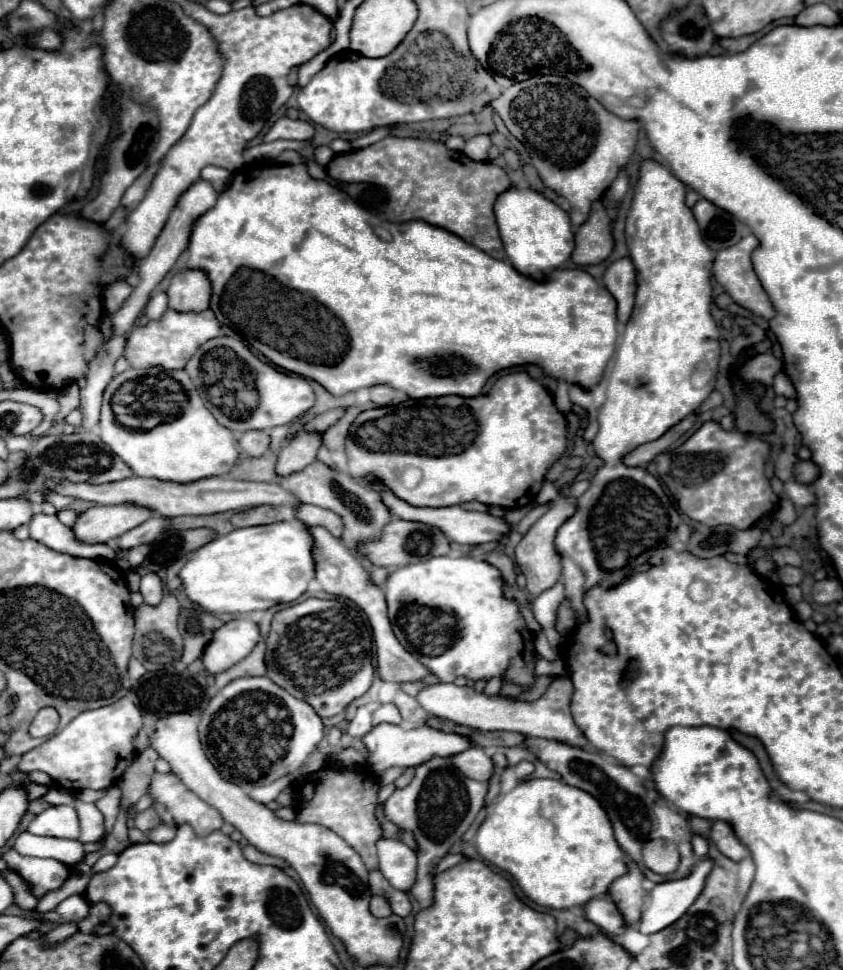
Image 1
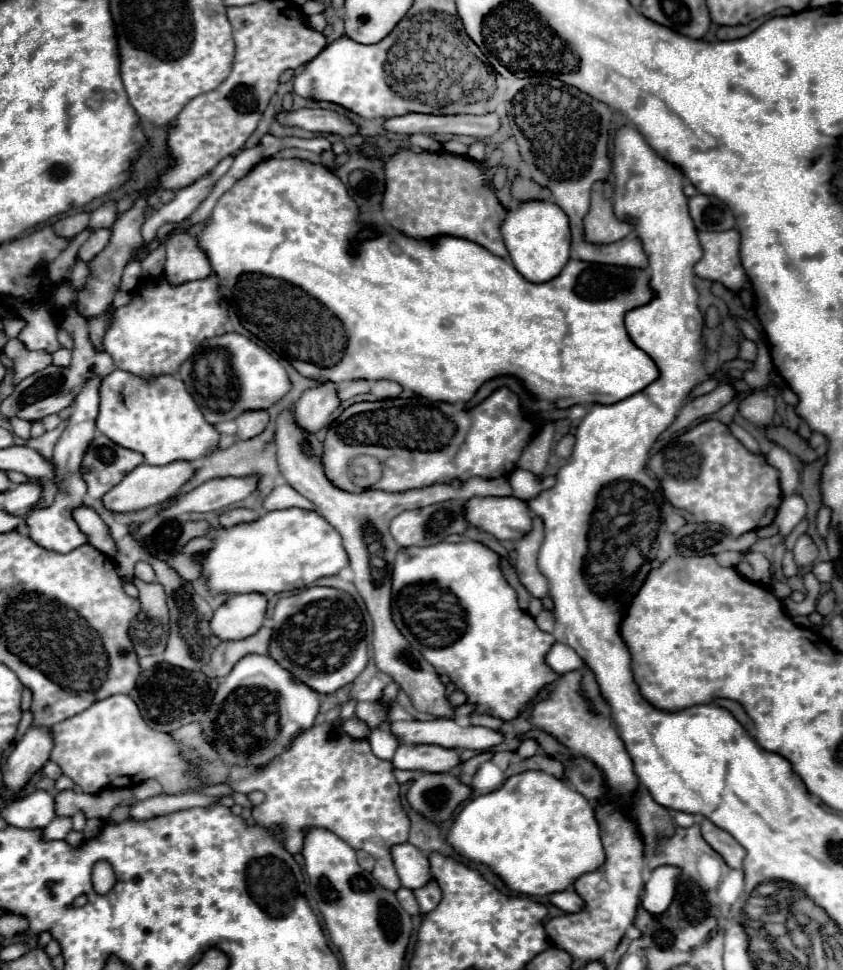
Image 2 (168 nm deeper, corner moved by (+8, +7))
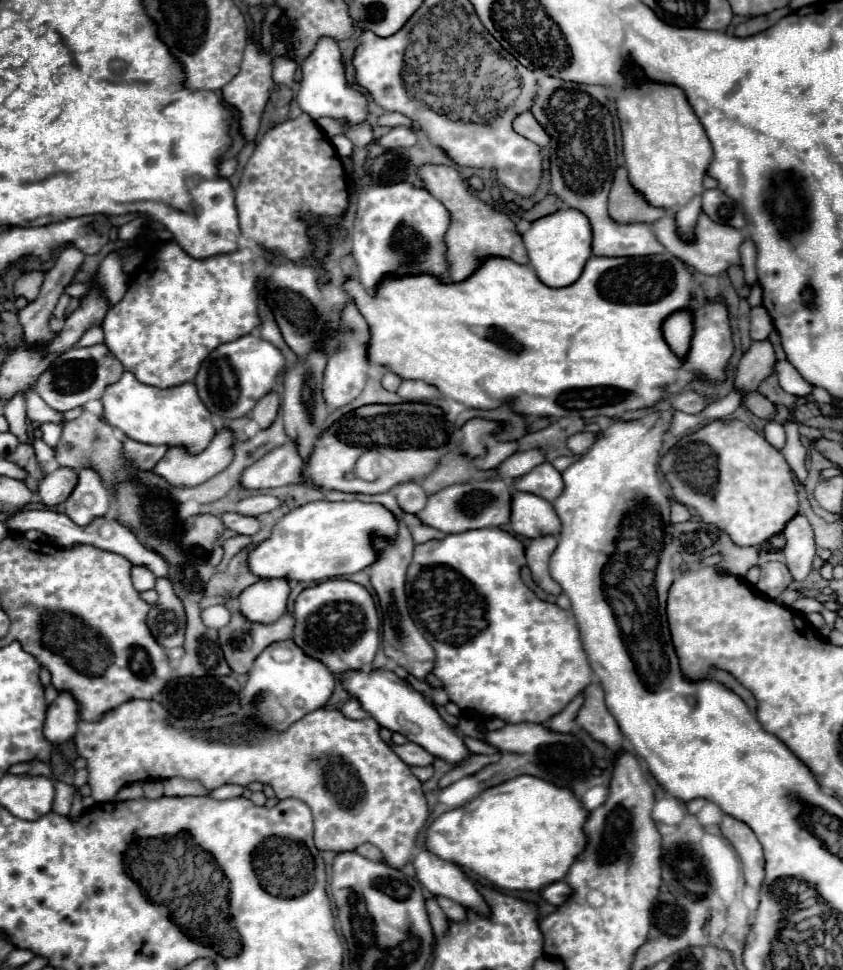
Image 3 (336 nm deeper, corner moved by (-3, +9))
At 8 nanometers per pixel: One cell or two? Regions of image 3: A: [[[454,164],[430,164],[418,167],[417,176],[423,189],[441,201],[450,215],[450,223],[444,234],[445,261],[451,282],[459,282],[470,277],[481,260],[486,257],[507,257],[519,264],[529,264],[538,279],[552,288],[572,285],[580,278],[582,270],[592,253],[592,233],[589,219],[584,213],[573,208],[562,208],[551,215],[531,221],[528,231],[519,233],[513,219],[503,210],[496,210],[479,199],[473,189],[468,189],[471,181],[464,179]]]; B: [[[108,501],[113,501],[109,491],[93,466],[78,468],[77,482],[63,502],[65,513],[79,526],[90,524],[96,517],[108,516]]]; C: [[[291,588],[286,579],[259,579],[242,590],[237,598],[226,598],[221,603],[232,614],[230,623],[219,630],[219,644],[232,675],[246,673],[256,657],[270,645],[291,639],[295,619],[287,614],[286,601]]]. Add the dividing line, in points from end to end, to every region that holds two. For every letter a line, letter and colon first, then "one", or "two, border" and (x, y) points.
A: two, border (521, 234), (525, 249), (529, 263)
B: one
C: two, border (236, 598), (237, 610), (248, 620), (267, 624), (276, 620), (282, 614), (286, 614)

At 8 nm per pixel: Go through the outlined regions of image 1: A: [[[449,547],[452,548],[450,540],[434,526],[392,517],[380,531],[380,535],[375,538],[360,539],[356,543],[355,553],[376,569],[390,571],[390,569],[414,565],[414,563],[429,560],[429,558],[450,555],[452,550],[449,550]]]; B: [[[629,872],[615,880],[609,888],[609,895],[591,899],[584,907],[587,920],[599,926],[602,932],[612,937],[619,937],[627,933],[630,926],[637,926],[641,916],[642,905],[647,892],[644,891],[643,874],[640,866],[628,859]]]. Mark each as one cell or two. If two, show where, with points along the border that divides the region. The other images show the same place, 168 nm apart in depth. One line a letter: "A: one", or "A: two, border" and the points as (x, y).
A: one
B: two, border (609, 894), (624, 920), (630, 925)

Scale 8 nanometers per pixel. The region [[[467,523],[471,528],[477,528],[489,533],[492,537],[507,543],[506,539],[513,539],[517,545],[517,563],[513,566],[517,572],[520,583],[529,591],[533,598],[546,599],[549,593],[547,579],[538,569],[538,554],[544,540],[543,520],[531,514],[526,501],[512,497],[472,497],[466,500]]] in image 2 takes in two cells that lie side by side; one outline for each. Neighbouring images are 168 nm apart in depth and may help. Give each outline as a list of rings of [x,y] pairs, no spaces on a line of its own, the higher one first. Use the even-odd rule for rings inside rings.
[[[472,497],[466,500],[466,520],[471,528],[477,528],[489,533],[492,537],[507,543],[506,539],[513,539],[512,542],[521,540],[532,528],[532,514],[526,501],[512,497]]]
[[[532,516],[532,528],[517,545],[517,563],[513,566],[520,583],[529,591],[533,598],[546,599],[549,593],[547,579],[538,569],[538,554],[544,540],[543,520],[539,516]]]

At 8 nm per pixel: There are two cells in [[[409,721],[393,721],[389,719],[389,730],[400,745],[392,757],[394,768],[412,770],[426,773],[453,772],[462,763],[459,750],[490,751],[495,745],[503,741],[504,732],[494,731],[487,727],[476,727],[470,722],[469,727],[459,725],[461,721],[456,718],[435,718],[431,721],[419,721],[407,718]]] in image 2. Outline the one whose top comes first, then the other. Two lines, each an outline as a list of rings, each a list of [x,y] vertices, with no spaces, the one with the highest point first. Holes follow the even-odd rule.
[[[393,718],[389,719],[389,730],[395,738],[399,740],[399,743],[411,743],[415,745],[427,744],[427,745],[439,745],[439,747],[446,747],[446,749],[455,750],[470,750],[471,751],[490,751],[495,745],[499,745],[503,741],[504,732],[494,731],[487,727],[476,727],[473,722],[470,722],[469,727],[463,727],[459,725],[461,721],[456,718],[435,718],[431,721],[419,721],[411,718],[407,718],[409,721],[393,721]]]
[[[401,743],[392,757],[394,768],[426,773],[453,772],[462,763],[458,750],[439,745]]]

